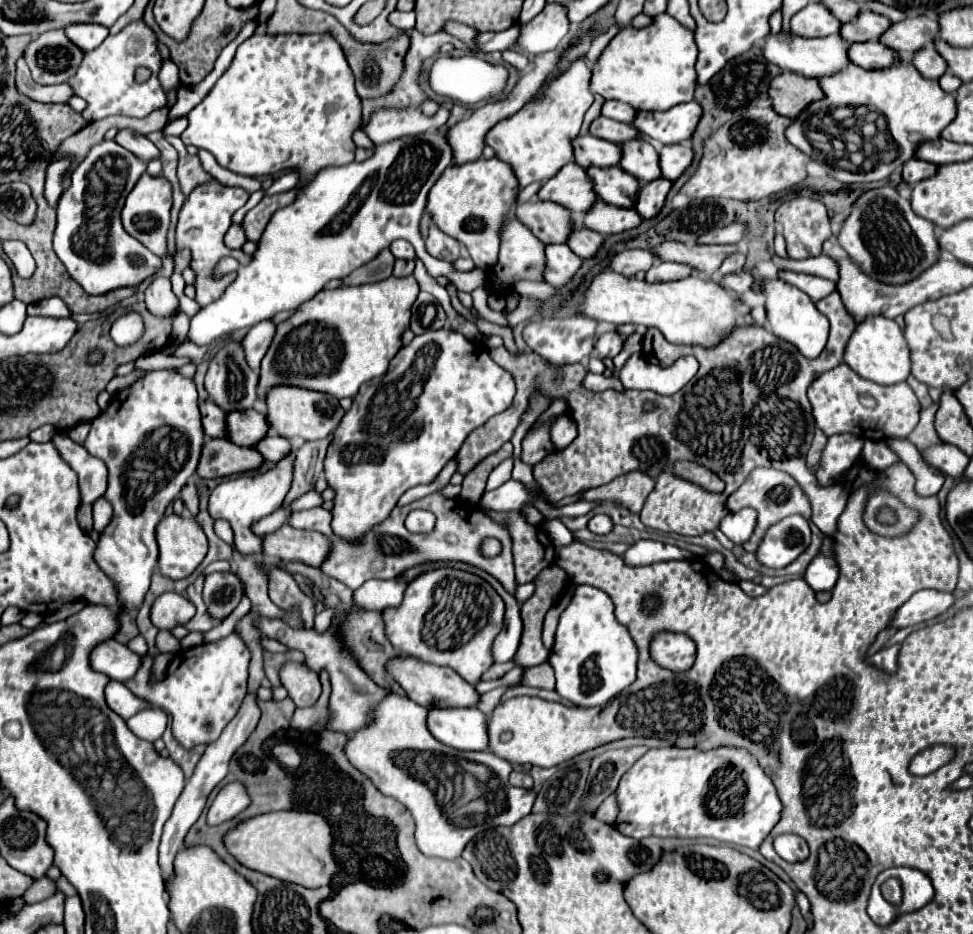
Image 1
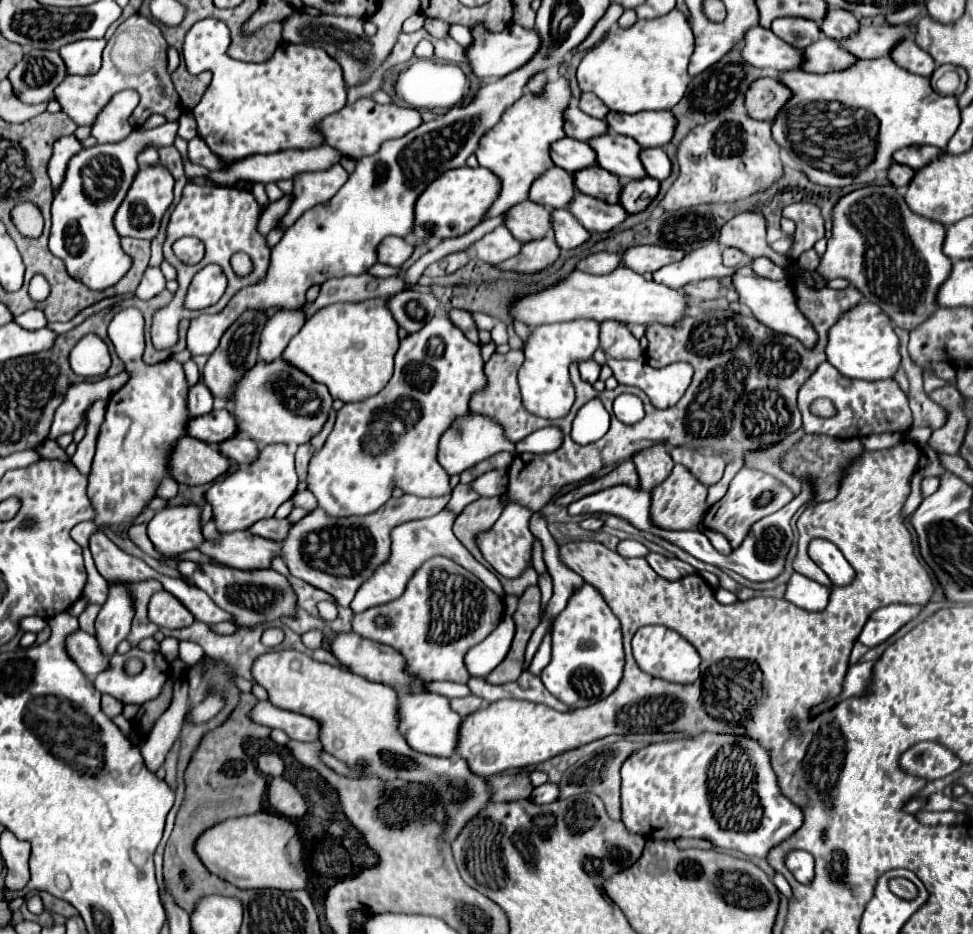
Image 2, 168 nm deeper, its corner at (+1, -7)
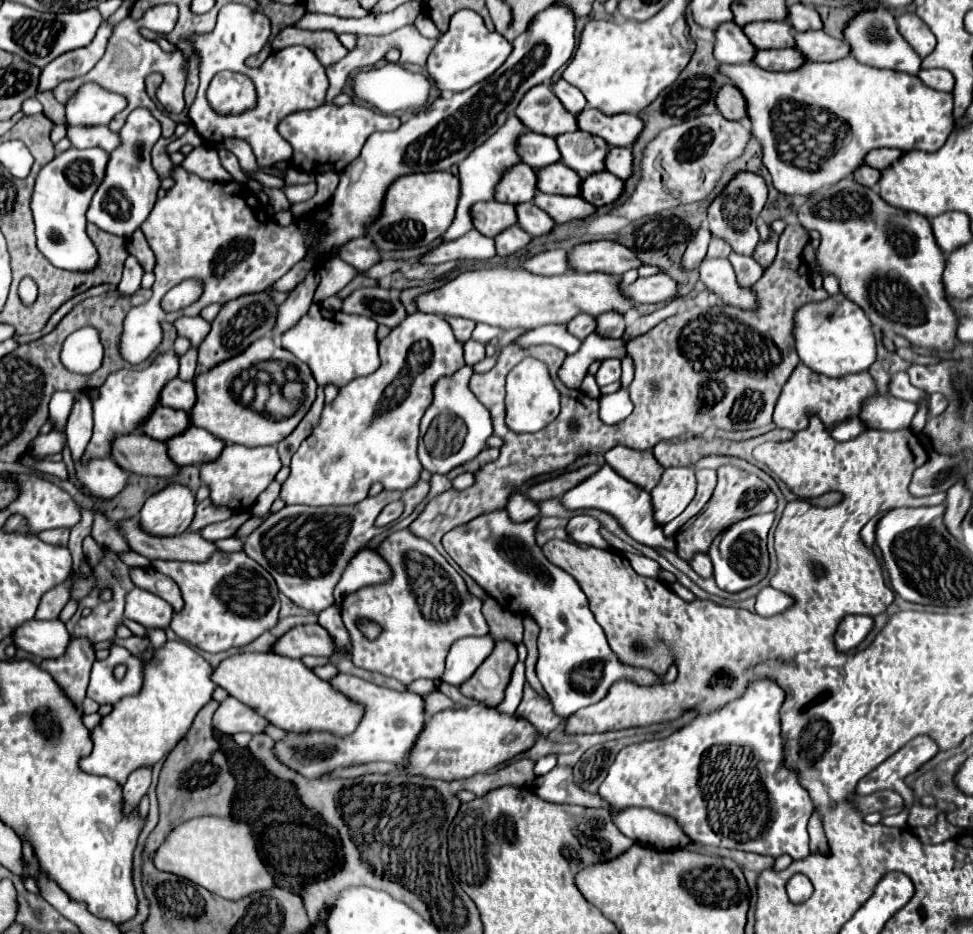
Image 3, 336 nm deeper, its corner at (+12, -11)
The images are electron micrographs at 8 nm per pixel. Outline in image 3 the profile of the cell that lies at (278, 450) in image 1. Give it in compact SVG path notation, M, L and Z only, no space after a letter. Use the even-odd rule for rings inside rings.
M189 426L189 432L183 432L183 436L177 436L177 440L167 440L167 448L169 456L173 456L179 466L191 466L217 460L225 444L203 428Z

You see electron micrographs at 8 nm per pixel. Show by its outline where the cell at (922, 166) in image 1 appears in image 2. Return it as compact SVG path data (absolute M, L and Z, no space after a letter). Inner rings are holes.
M894 162L892 168L888 168L888 180L894 186L908 186L912 178L914 178L914 170L908 168L908 166L902 166L902 164Z

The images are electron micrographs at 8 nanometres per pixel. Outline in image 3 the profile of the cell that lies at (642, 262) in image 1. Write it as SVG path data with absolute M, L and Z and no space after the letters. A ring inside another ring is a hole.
M549 250L549 252L543 252L543 254L529 258L523 264L523 268L533 274L547 274L547 276L567 274L571 270L569 254L565 250Z

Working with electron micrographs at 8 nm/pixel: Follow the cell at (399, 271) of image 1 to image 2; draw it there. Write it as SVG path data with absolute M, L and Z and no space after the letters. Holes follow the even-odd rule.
M376 262L374 268L368 270L368 274L376 276L376 278L388 278L388 276L396 276L398 270L396 270L396 268L390 268L390 266L384 266L384 264L380 264L380 262Z

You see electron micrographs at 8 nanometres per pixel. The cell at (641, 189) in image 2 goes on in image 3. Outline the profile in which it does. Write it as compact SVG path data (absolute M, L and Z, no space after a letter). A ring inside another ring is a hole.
M597 172L585 178L581 186L581 196L595 206L613 204L625 192L625 182L611 172Z

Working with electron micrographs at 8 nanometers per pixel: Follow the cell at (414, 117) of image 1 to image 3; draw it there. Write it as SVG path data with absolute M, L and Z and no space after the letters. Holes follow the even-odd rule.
M323 104L321 108L309 112L289 114L279 122L279 134L293 146L291 164L303 172L341 172L349 162L353 162L365 140L377 130L397 130L401 120L395 114L383 114L361 104Z

